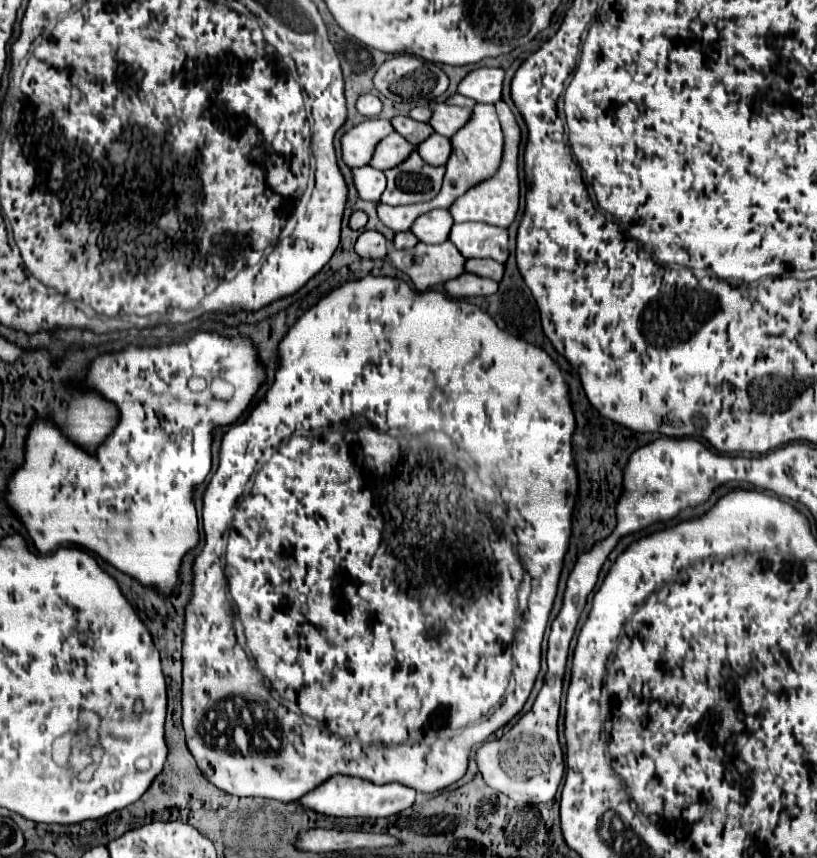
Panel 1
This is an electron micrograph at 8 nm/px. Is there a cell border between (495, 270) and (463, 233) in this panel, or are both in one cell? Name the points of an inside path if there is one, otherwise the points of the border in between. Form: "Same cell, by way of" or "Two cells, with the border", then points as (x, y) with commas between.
Two cells, with the border (467, 259), (492, 259), (497, 260), (502, 264), (505, 264)

